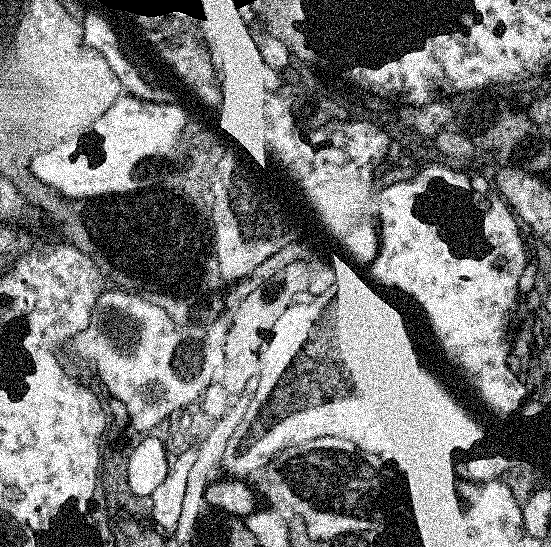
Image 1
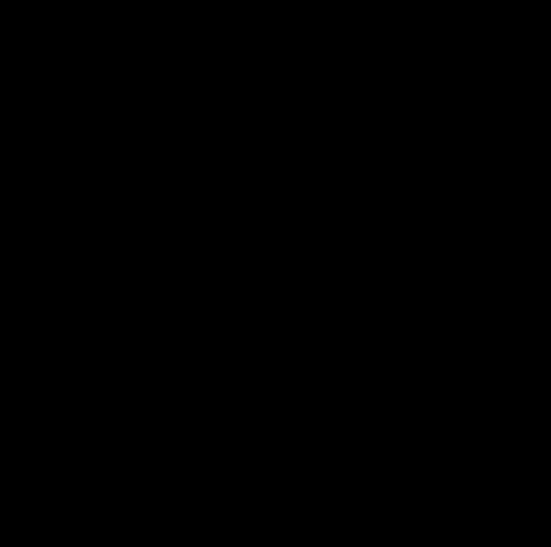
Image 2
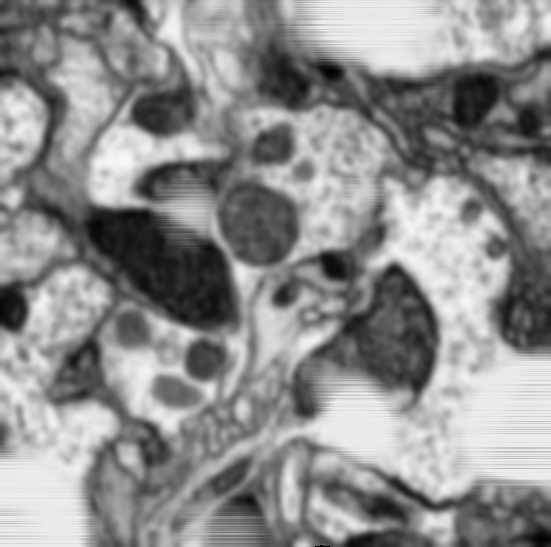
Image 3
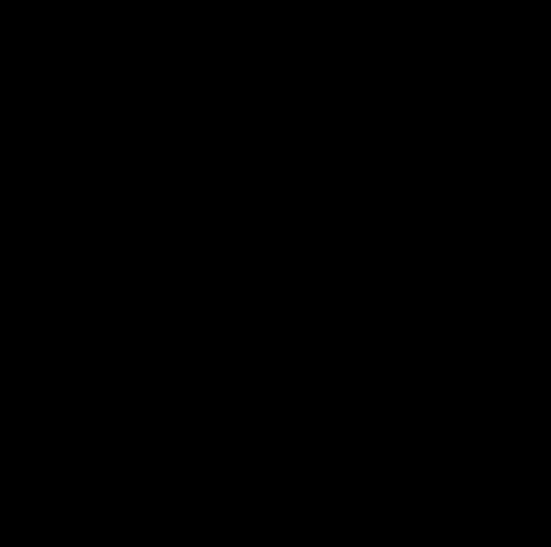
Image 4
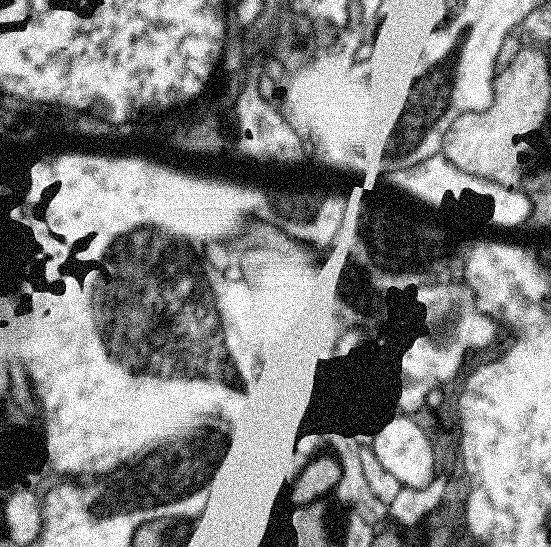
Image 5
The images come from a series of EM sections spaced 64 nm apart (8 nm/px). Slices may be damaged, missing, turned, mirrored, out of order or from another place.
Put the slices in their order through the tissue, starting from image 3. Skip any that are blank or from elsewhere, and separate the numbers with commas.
3, 1, 5

